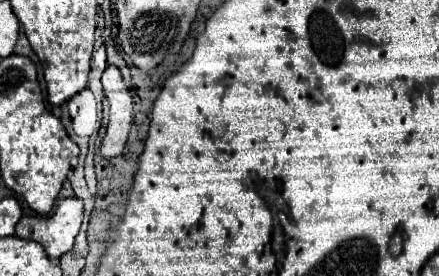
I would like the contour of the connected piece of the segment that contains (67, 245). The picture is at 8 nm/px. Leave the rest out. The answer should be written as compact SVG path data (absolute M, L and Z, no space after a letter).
M78 197L62 199L58 203L58 209L48 217L22 217L16 225L16 235L22 239L38 241L50 259L60 259L64 253L72 249L74 237L78 235L80 225L82 225L82 215L84 215L84 203Z

